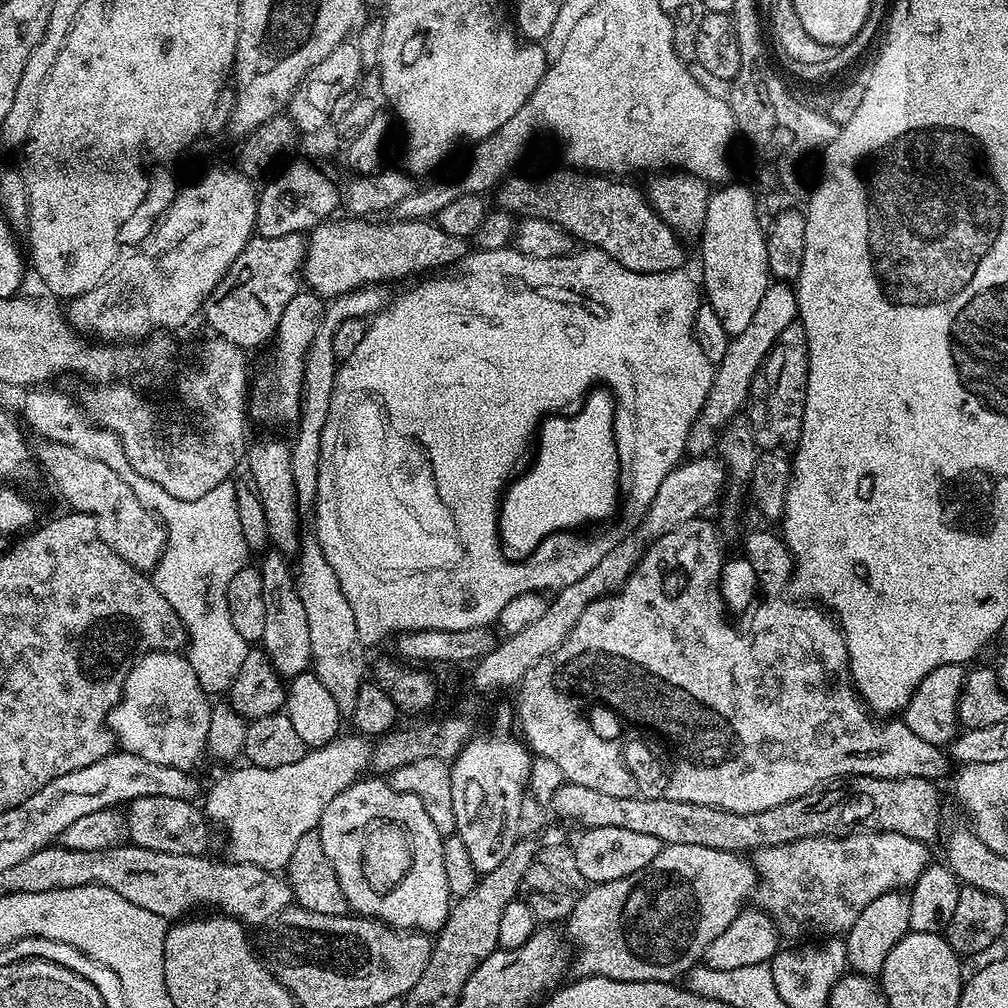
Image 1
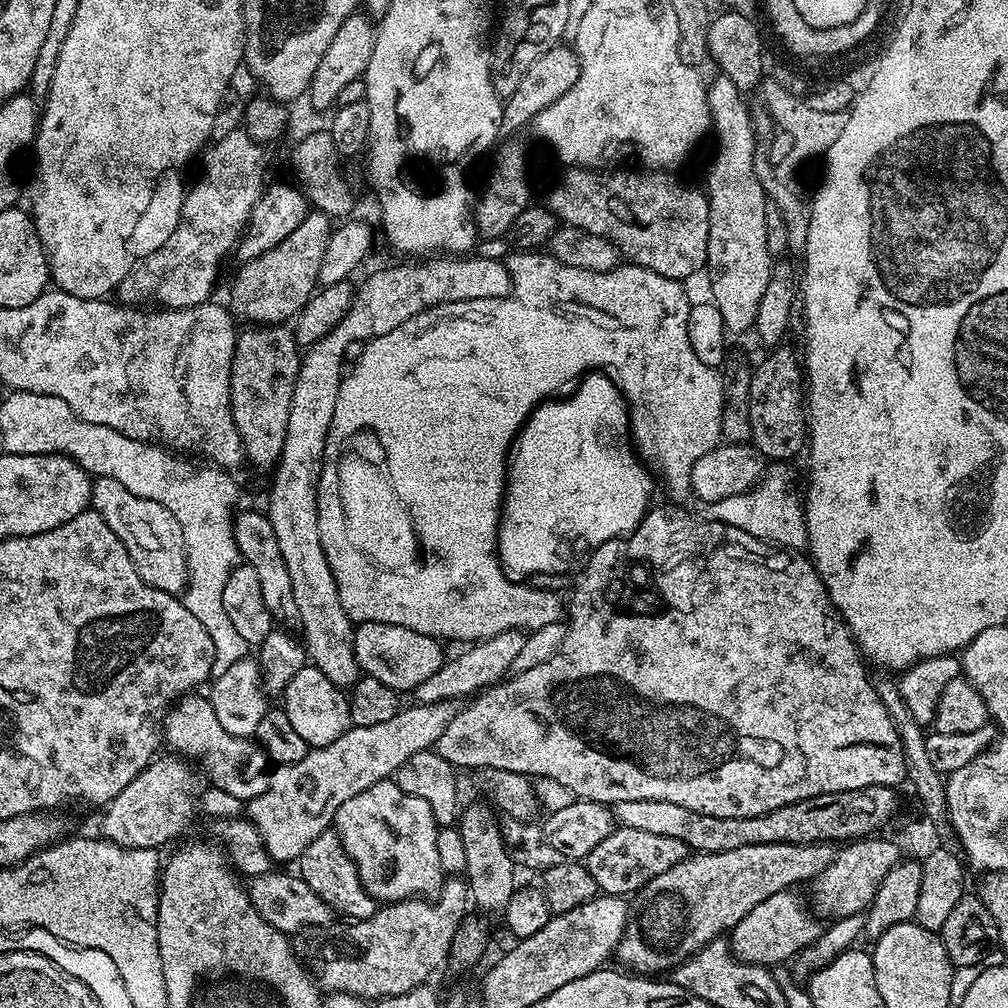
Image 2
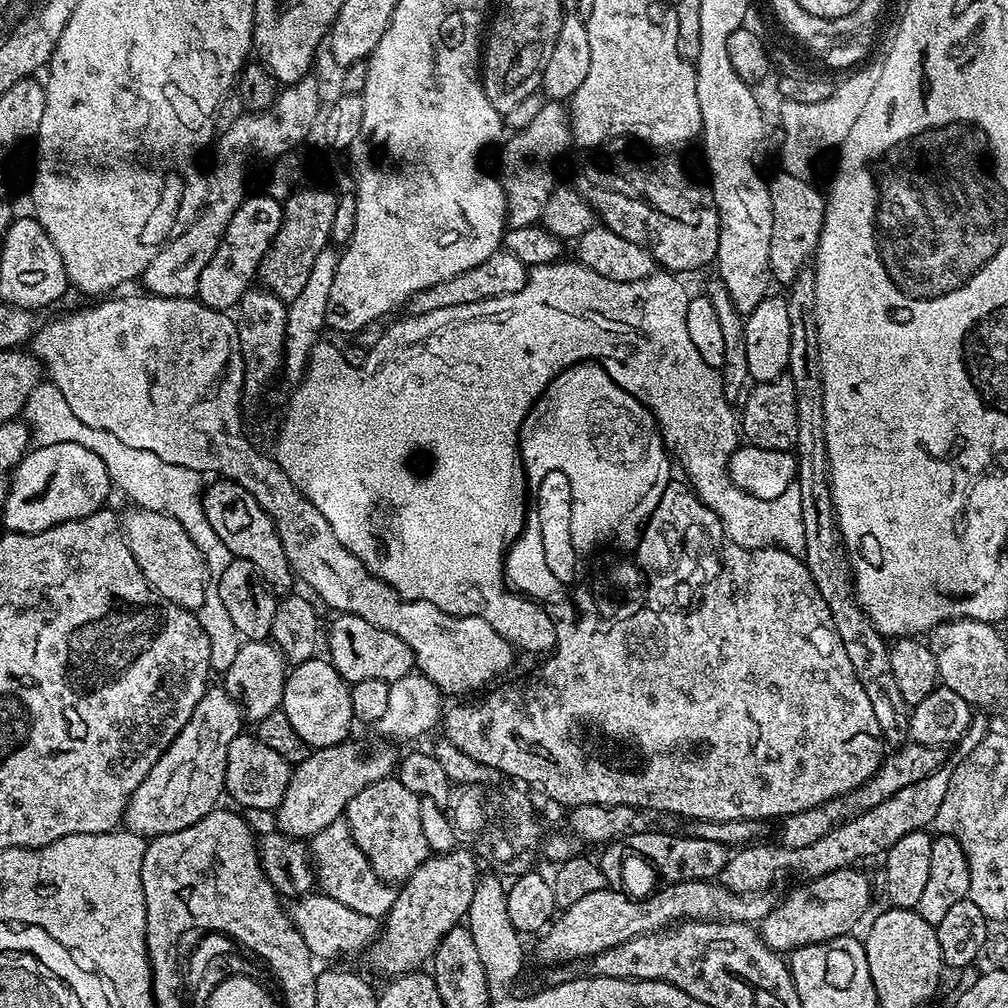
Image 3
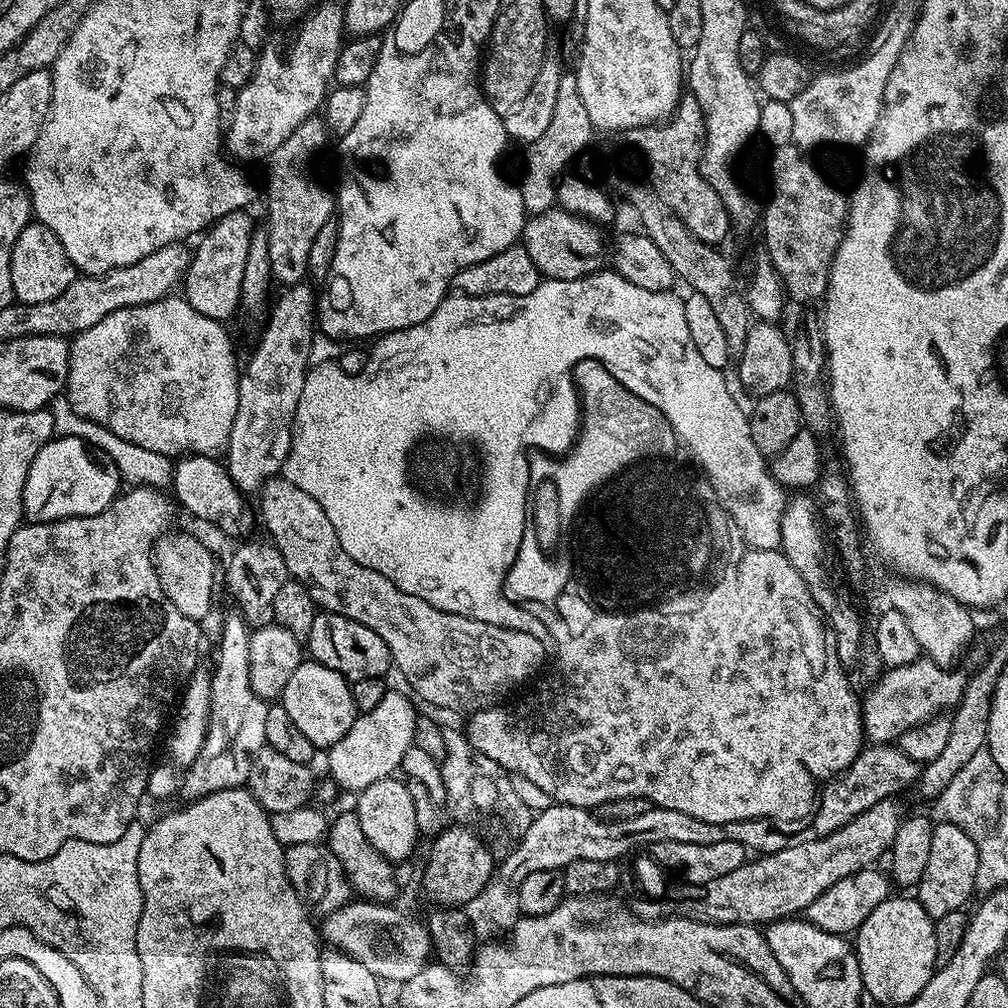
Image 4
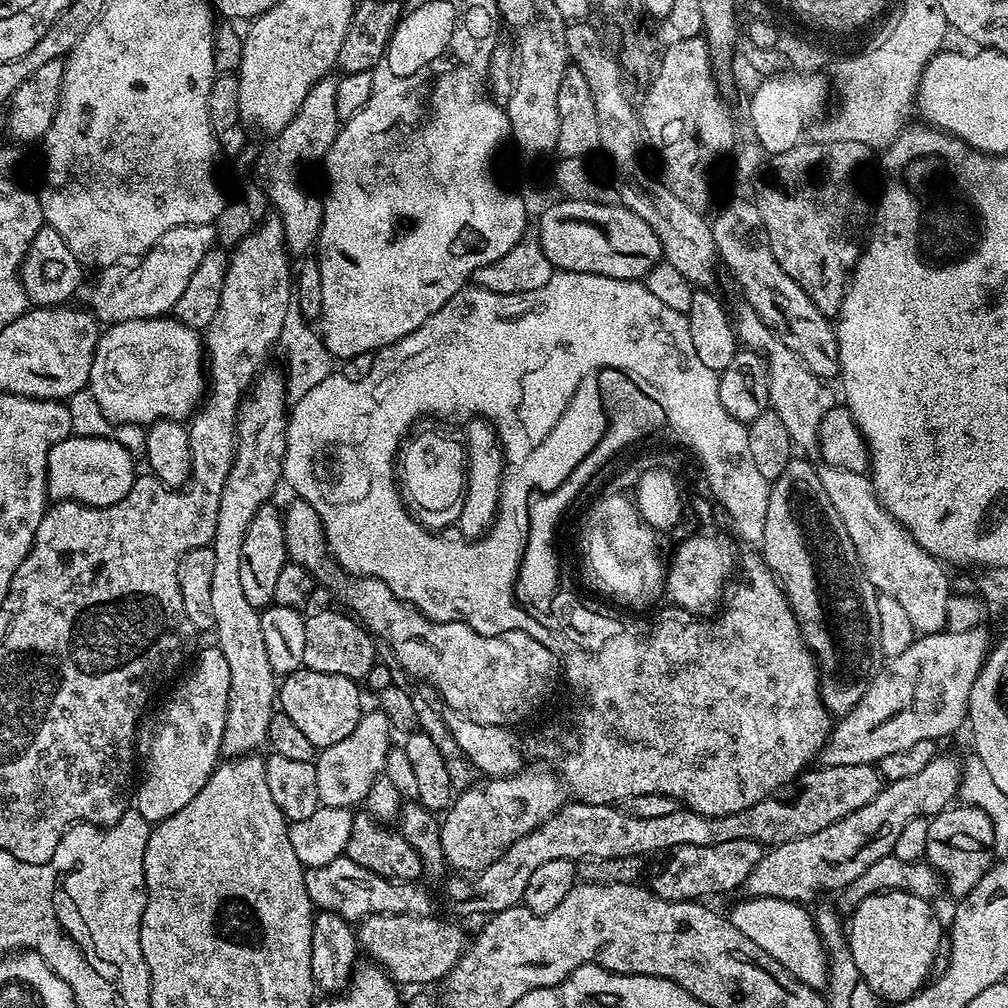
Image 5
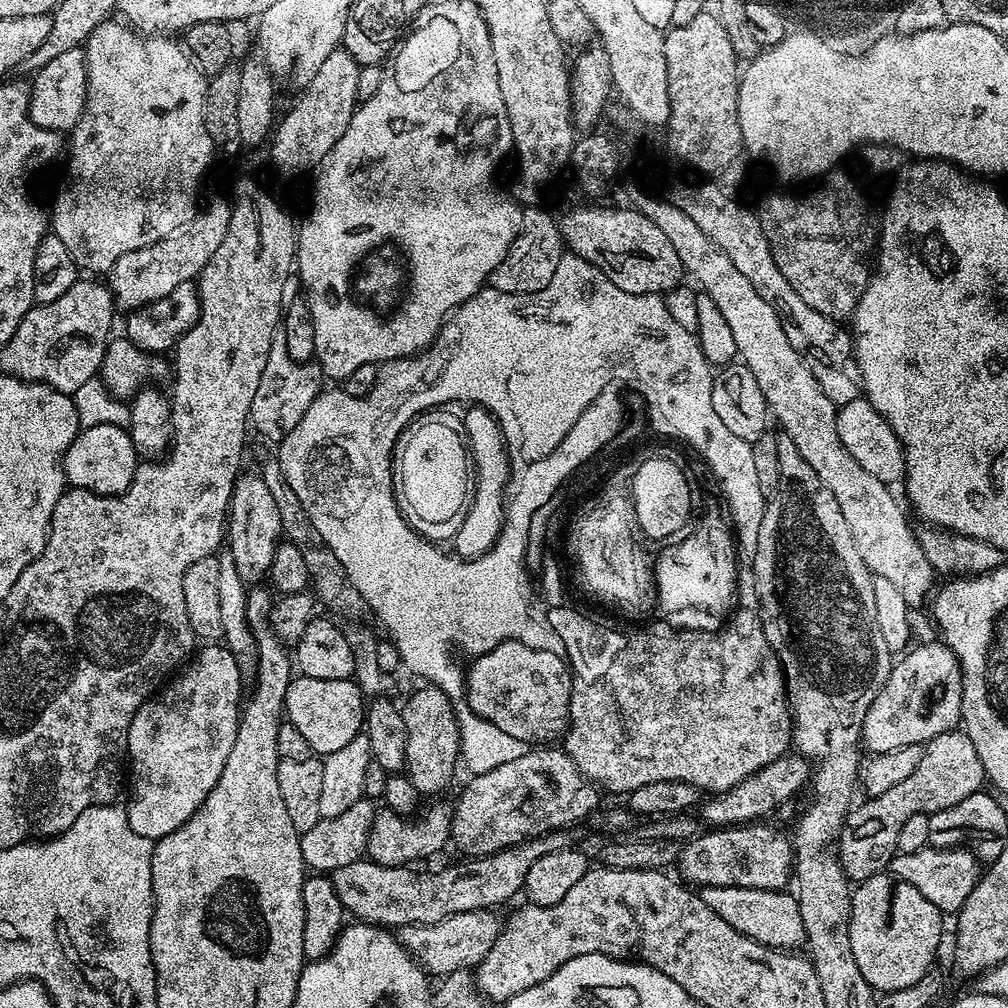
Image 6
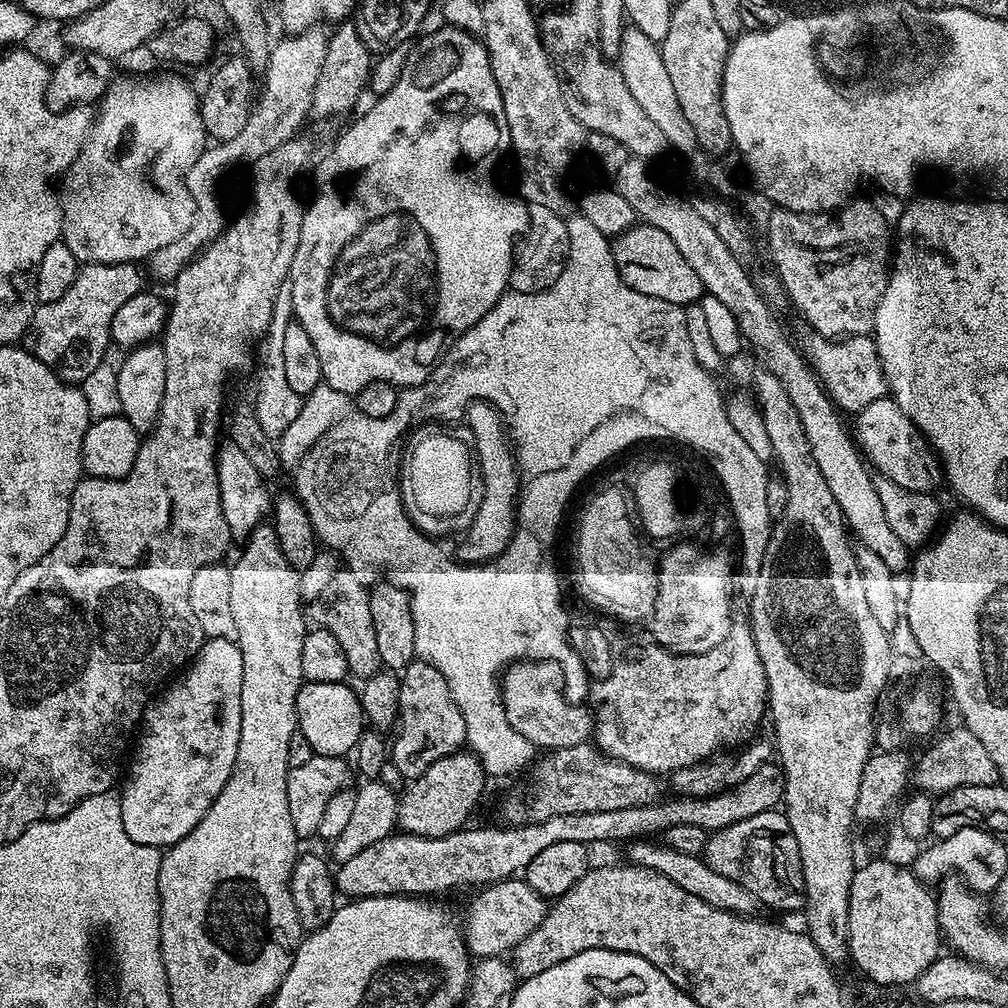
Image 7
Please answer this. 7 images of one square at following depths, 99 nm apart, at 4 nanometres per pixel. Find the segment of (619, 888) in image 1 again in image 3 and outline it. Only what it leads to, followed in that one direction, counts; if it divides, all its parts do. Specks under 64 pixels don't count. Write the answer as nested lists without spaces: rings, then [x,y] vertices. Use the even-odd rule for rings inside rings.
[[[951,767],[934,770],[934,774],[922,778],[922,782],[902,786],[902,790],[886,798],[886,802],[878,802],[878,806],[853,815],[843,824],[837,824],[822,838],[818,838],[818,842],[810,842],[810,846],[785,848],[779,842],[756,842],[751,846],[741,847],[729,855],[728,865],[719,874],[719,883],[731,892],[763,892],[771,889],[771,884],[783,876],[825,876],[834,870],[859,865],[859,860],[864,860],[867,856],[879,857],[887,854],[890,846],[898,842],[898,838],[906,838],[906,834],[923,832],[935,825],[938,810],[946,798],[946,790],[950,790],[951,777]]]

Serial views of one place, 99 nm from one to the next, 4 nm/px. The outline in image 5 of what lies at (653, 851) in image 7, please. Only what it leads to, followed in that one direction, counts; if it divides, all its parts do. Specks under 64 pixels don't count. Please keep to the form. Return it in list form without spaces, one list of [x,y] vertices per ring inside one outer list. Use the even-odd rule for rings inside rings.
[[[748,896],[743,898],[730,911],[730,919],[734,926],[754,946],[766,950],[770,958],[778,961],[783,968],[798,982],[817,990],[827,989],[828,986],[828,955],[822,946],[822,938],[816,929],[816,921],[811,911],[803,904],[795,904],[789,900],[779,900],[769,896]]]

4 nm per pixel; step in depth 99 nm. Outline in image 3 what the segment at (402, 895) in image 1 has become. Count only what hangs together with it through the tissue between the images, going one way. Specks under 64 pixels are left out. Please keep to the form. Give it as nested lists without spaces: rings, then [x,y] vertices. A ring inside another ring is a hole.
[[[399,778],[374,782],[366,786],[362,794],[354,794],[354,798],[350,798],[346,819],[354,840],[383,880],[407,880],[430,855],[422,834],[422,821],[418,819],[419,805],[420,797],[406,790]]]

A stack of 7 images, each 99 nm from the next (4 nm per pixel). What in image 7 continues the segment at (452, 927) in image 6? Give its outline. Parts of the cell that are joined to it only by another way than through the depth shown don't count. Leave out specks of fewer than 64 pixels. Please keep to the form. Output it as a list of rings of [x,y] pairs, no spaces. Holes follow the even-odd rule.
[[[511,878],[481,887],[468,904],[468,913],[462,916],[464,944],[473,957],[504,956],[511,953],[544,921],[549,911],[545,897],[539,896],[527,880]]]

